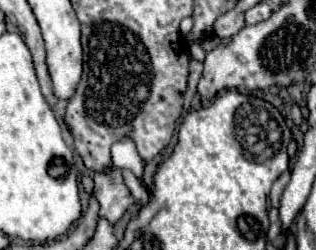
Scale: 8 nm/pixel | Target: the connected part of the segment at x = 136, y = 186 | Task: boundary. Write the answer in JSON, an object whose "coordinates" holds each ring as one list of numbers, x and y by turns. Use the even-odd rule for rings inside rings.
{"coordinates":[[126,172,126,186,130,188,132,196,134,196,142,206,148,204,148,190,146,190,146,186,144,186,140,180,134,180,134,176,130,176,130,172]]}

